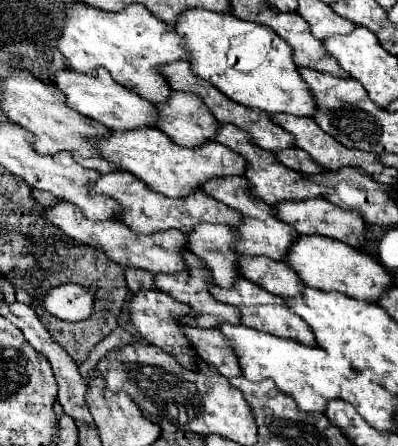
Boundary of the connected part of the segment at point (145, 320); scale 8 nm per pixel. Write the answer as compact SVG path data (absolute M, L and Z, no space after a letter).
M140 290L140 294L134 294L134 298L132 298L130 316L132 316L132 324L136 326L136 330L140 332L140 336L148 344L158 346L164 352L172 354L184 368L194 368L196 366L198 354L190 346L190 340L184 338L186 334L180 330L180 326L182 326L180 318L184 318L184 316L196 316L196 310L192 310L190 306L184 306L184 304L172 300L168 294L164 294L160 290Z

